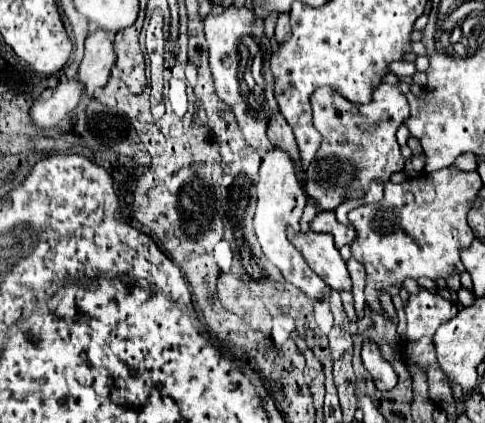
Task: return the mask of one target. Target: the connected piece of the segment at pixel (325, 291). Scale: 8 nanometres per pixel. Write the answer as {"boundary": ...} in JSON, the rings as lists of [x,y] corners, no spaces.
{"boundary":[[[274,148],[260,164],[260,182],[258,182],[258,208],[254,214],[254,230],[258,236],[258,242],[262,246],[262,252],[266,258],[282,272],[284,280],[298,286],[310,300],[324,300],[330,296],[330,288],[320,280],[304,262],[300,252],[290,244],[286,232],[292,228],[294,232],[300,232],[298,220],[302,214],[302,208],[306,206],[306,194],[302,192],[296,172],[294,172],[294,163],[283,150]]]}

